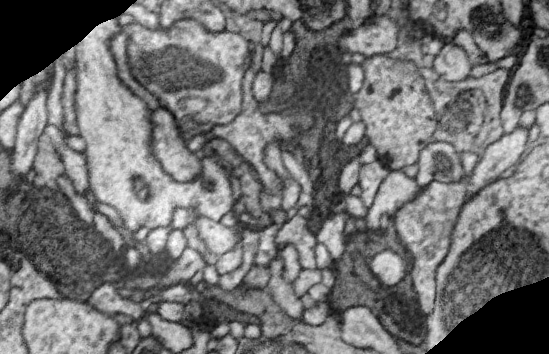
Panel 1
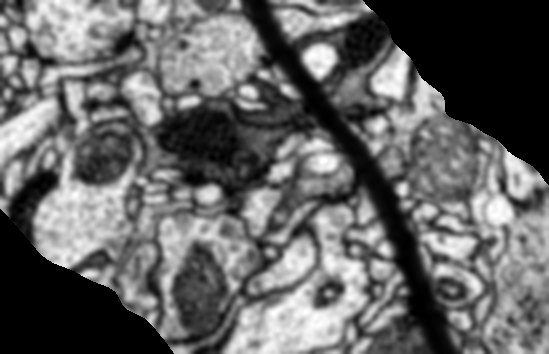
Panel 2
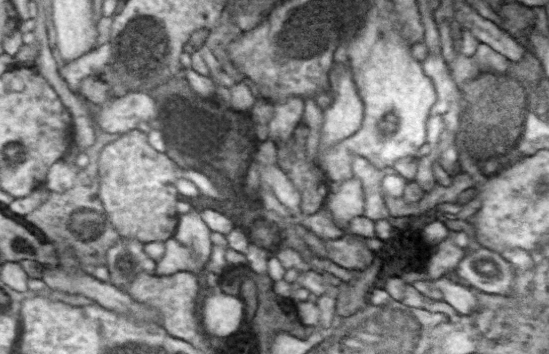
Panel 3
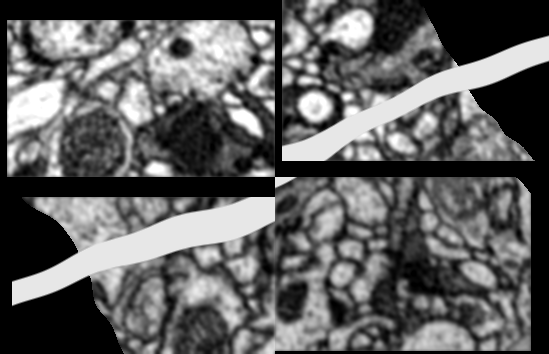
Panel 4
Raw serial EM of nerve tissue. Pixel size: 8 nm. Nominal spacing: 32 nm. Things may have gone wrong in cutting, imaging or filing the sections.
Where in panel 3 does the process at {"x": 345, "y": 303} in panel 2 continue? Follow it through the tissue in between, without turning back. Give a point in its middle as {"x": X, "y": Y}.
{"x": 392, "y": 84}

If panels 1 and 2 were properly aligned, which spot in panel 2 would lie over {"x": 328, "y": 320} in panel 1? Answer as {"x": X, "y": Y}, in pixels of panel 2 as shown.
{"x": 384, "y": 112}

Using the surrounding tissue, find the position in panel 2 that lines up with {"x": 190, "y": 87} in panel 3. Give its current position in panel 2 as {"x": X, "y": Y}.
{"x": 170, "y": 164}

